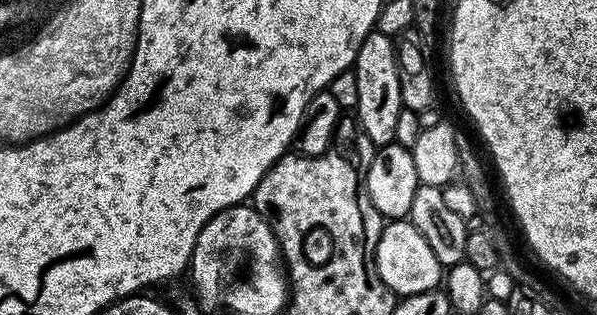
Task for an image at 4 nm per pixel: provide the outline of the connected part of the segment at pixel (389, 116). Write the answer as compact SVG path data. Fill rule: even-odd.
M375 31L370 32L366 35L366 39L362 39L354 62L354 72L358 79L358 103L354 116L364 128L364 134L376 147L393 144L396 139L394 126L398 124L398 115L402 108L396 46L397 42L393 38Z

